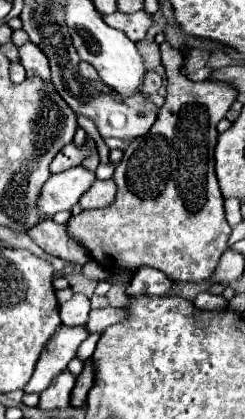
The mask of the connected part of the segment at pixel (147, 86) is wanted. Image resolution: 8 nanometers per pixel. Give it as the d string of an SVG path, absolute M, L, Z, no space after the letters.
M148 71L148 73L144 75L144 89L142 89L142 93L144 93L144 95L152 95L152 93L156 93L156 91L160 89L160 85L162 85L160 75L154 73L154 71Z

